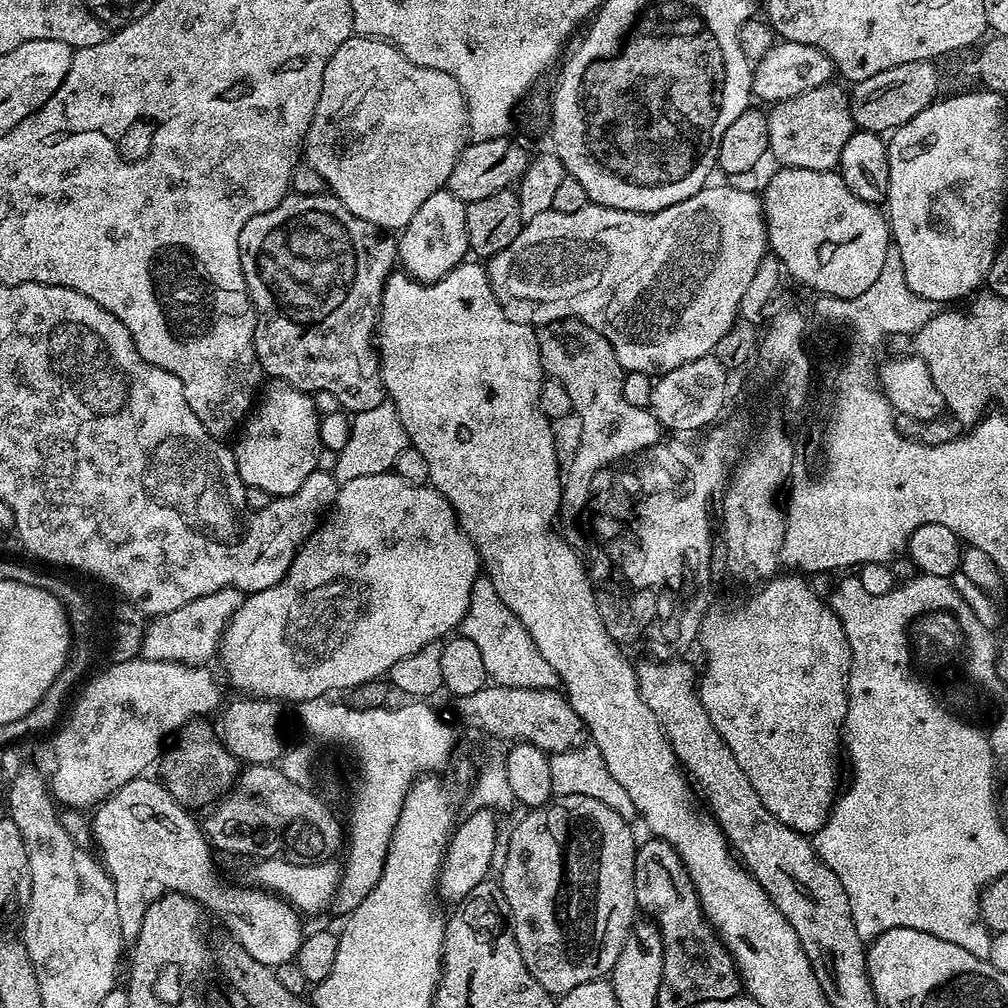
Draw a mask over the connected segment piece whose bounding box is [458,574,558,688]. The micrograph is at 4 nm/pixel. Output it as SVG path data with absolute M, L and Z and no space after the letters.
M487 575L477 576L470 594L470 606L466 610L458 632L459 635L470 638L470 642L474 642L474 646L478 646L478 650L482 654L482 662L486 662L486 670L492 684L515 685L517 682L523 681L520 680L523 676L530 675L537 664L540 667L539 687L557 687L558 681L554 670L550 670L550 662L541 660L530 634L526 634L522 622L518 622L518 618L514 618L514 614L506 606L506 602L502 602L502 598L498 598L498 590L494 590Z

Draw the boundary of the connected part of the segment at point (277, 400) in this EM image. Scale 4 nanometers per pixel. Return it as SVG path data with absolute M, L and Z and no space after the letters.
M276 382L271 385L273 388L268 393L259 397L258 403L253 407L250 415L245 419L239 429L240 441L234 444L234 455L238 474L242 478L245 489L257 488L265 492L268 498L277 496L289 496L298 491L306 482L310 473L317 471L316 456L319 454L320 446L320 417L321 413L316 412L316 404L309 393L300 388L295 388L283 382Z

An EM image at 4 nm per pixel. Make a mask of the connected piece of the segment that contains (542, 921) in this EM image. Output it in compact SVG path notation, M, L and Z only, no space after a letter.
M582 794L556 796L555 798L549 800L547 804L543 804L541 808L533 808L531 810L525 811L523 814L525 816L517 822L516 829L513 830L512 837L510 837L508 840L508 849L506 849L505 852L503 849L502 860L504 856L504 865L502 865L500 868L500 876L498 875L498 883L500 885L501 890L506 894L506 902L510 906L510 914L512 915L510 921L512 925L512 933L514 934L514 938L518 942L518 950L522 954L522 962L530 970L530 974L538 982L538 986L542 986L547 992L552 993L553 997L559 998L567 994L570 990L574 990L574 986L582 986L583 984L585 984L586 982L590 982L591 980L598 980L607 977L609 973L611 973L612 967L614 966L614 962L618 962L618 954L622 950L622 946L626 942L626 938L628 937L629 932L631 932L632 930L632 925L634 921L637 919L636 904L638 908L638 897L636 891L634 890L634 858L636 857L638 840L635 840L635 838L632 837L633 825L629 823L629 821L621 818L621 816L619 816L619 814L616 813L614 810L610 810L610 806L602 806L602 802L598 802L598 798L586 798Z

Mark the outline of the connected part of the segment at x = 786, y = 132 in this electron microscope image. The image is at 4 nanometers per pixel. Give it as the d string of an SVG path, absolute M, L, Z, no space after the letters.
M829 82L806 94L771 105L768 117L768 152L785 168L831 172L840 163L842 146L852 137L854 125L848 105L849 93Z

